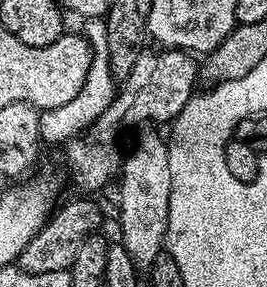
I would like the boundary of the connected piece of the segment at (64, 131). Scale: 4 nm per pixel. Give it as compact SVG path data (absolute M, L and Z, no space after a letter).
M87 17L85 19L82 34L90 44L90 62L88 75L84 80L84 86L80 88L79 94L66 102L64 106L53 108L39 115L41 136L45 143L54 144L61 142L66 144L75 141L90 127L97 123L99 116L111 104L111 100L118 91L117 81L111 71L111 63L108 56L108 34L106 33L106 22L103 17Z

